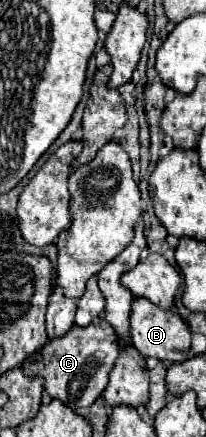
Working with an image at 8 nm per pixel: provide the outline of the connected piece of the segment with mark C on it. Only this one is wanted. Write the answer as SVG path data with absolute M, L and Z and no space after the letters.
M94 276L86 284L86 292L78 302L78 312L76 312L78 326L74 324L62 338L50 340L42 350L34 352L22 364L28 376L42 376L44 390L52 398L60 398L62 402L68 402L70 408L90 406L90 402L102 396L104 388L108 386L108 376L112 372L112 366L116 364L116 358L120 354L120 344L114 328L106 322L104 316L98 316L102 314L102 310L104 310L104 296L98 288L98 278Z

